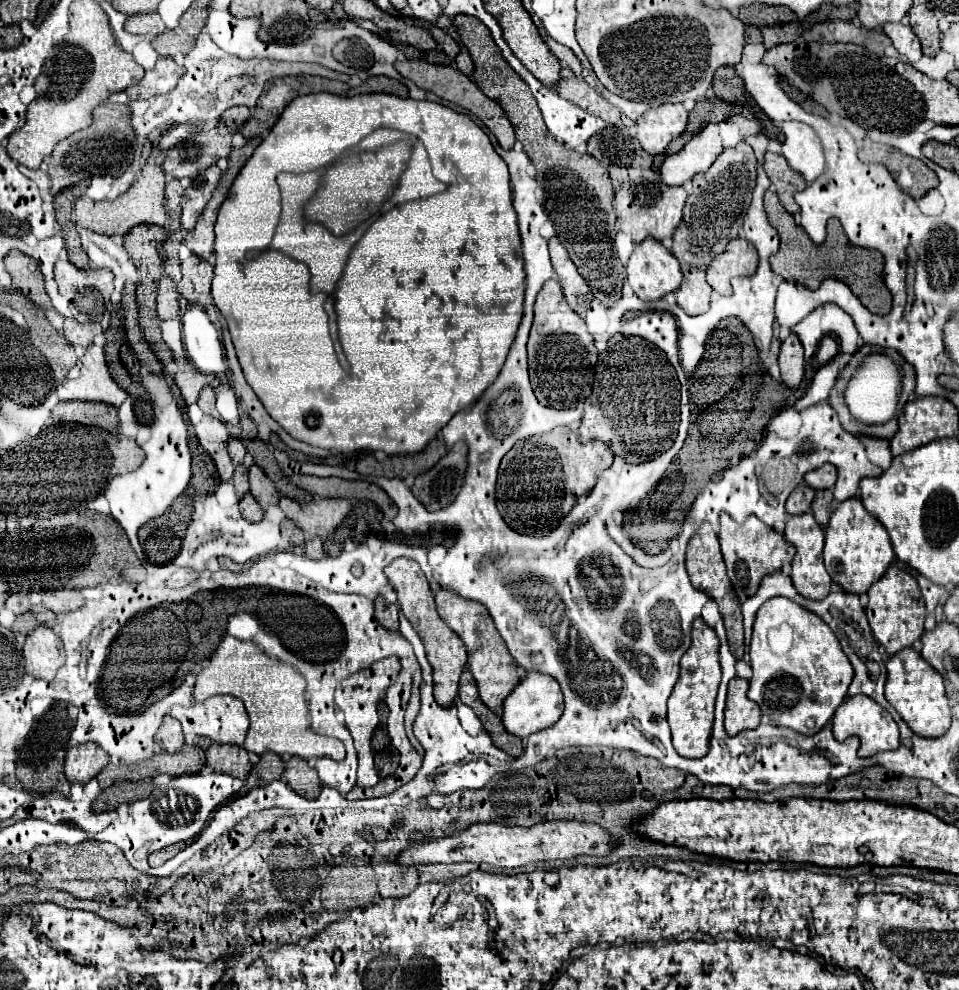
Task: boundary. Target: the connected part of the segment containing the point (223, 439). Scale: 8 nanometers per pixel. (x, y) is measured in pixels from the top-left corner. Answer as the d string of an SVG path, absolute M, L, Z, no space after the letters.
M203 416L203 420L195 424L195 436L199 444L213 456L221 480L223 482L231 480L235 466L227 454L227 440L229 440L227 426L213 416Z

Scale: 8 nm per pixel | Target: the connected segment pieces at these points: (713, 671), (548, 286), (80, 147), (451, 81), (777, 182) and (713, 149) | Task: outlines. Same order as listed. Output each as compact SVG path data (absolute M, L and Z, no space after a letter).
M695 618L691 646L681 658L681 672L679 680L669 696L669 712L667 720L673 734L673 746L677 754L685 758L701 758L709 750L709 736L713 726L713 708L717 686L721 682L721 668L719 668L719 640L713 628L709 628L703 618Z
M547 280L537 294L527 350L533 392L541 404L561 410L591 396L597 372L601 372L599 352L593 344L593 336L587 332L585 320L569 308L559 280Z
M101 104L93 110L93 122L89 128L79 130L65 140L61 140L51 158L49 158L49 178L51 178L51 194L57 194L61 188L81 182L83 178L99 176L99 160L101 174L119 176L127 170L131 162L131 150L135 146L135 132L129 124L129 108L119 104Z
M405 58L405 60L397 60L397 62L395 62L395 70L397 70L403 78L413 80L419 88L429 90L429 92L435 92L439 98L445 98L445 100L449 100L449 102L453 102L453 104L469 110L471 114L475 114L475 116L495 134L495 138L499 140L501 148L513 148L513 144L515 144L515 134L513 134L513 126L511 126L511 122L507 120L503 108L501 108L495 100L487 98L487 96L477 88L477 84L475 84L469 76L465 76L461 70L457 70L457 68L453 68L453 66L445 66L445 64L429 64L429 62L425 62L425 60L407 60L407 58Z
M771 152L765 154L765 172L767 172L771 184L775 186L775 192L779 196L781 206L787 212L797 214L799 206L793 200L793 194L807 186L805 180L787 164L787 160L781 154L771 154Z
M707 124L695 134L681 152L669 156L661 166L661 178L669 186L681 186L695 174L709 170L713 160L723 152L723 140L717 124Z

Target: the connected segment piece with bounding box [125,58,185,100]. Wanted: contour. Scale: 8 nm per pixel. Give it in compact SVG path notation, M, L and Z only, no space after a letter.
M159 58L157 66L153 70L145 72L141 82L129 86L125 92L131 100L153 98L157 94L165 94L175 88L175 84L183 72L185 72L185 68L181 64L177 64L173 58Z

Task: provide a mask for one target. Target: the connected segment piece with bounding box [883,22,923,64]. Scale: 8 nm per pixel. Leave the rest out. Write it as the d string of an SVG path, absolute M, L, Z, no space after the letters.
M887 22L883 26L883 32L891 38L893 46L897 52L911 64L915 64L923 54L921 54L921 44L919 38L913 34L911 26L905 26L901 22Z

